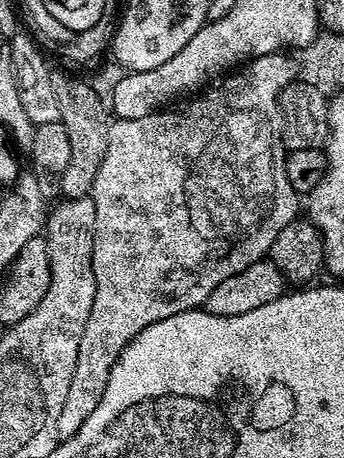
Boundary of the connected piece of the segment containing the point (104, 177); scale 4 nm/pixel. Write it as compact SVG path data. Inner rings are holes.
M284 51L254 57L239 71L216 83L221 85L213 84L207 91L193 96L189 105L168 107L142 119L116 119L111 122L106 155L102 159L102 167L98 167L98 175L94 179L90 194L94 203L94 307L90 307L90 319L86 319L86 331L82 331L82 343L78 343L78 363L74 363L74 379L70 379L70 391L66 395L66 403L62 403L62 415L58 419L61 438L72 437L82 427L82 423L86 423L90 411L94 411L94 407L98 407L98 403L104 398L114 363L143 329L150 327L150 323L158 323L183 309L201 308L218 287L218 283L238 275L238 271L246 271L246 267L254 263L265 260L272 252L274 239L282 235L282 227L297 220L299 213L296 212L299 209L301 212L302 197L288 178L286 146L282 136L284 112L280 110L280 92L298 77L297 62L292 62L288 57L291 56Z

